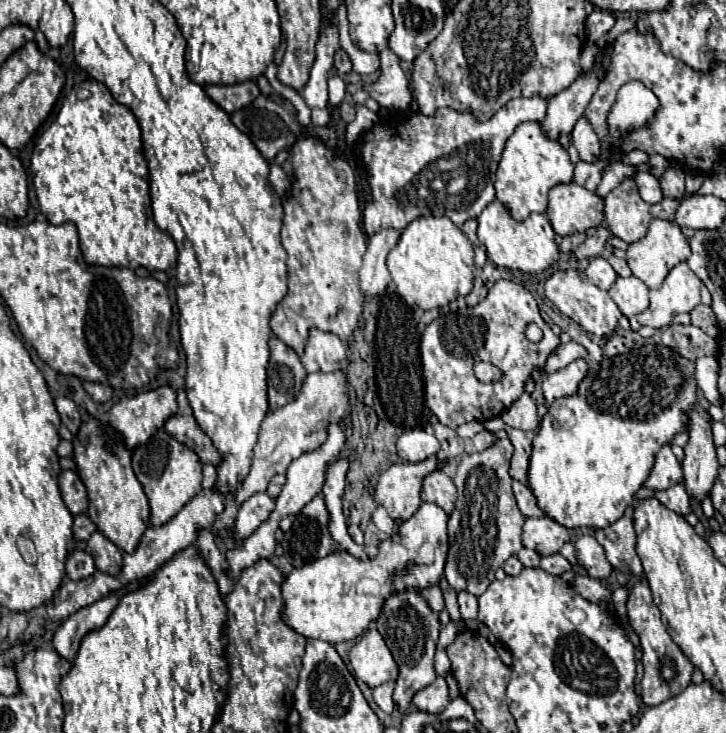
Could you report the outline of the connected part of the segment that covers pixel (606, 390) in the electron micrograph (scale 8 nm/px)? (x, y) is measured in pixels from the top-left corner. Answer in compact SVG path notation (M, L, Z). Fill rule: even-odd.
M647 343L613 359L593 363L587 377L579 383L577 395L557 399L550 405L533 439L529 489L537 499L537 507L567 529L597 531L615 523L633 505L635 493L647 479L659 447L671 443L673 435L685 429L687 415L683 411L695 405L695 391L693 363L675 357L671 349L663 349L661 345Z

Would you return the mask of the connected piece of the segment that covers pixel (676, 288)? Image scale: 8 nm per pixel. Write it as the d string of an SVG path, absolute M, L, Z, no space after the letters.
M687 263L675 265L665 277L659 289L649 291L651 305L643 313L637 313L629 319L633 331L649 325L655 329L663 329L671 325L673 317L685 311L693 311L701 303L701 279L689 269Z

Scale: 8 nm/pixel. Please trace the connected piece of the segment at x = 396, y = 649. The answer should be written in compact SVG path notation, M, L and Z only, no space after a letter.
M405 589L399 593L391 593L381 609L381 615L377 621L371 623L381 637L385 639L397 667L399 667L399 677L395 683L395 693L393 699L399 707L399 711L405 711L411 703L411 697L427 687L431 681L435 681L435 669L433 669L433 657L435 657L435 647L437 647L437 637L439 637L439 617L437 613L431 611L427 601L417 589Z

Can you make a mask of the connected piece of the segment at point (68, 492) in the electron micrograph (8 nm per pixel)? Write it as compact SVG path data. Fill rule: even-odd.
M61 471L59 489L61 489L61 497L63 497L65 505L69 507L69 511L73 515L87 513L87 505L89 505L87 491L75 471Z

